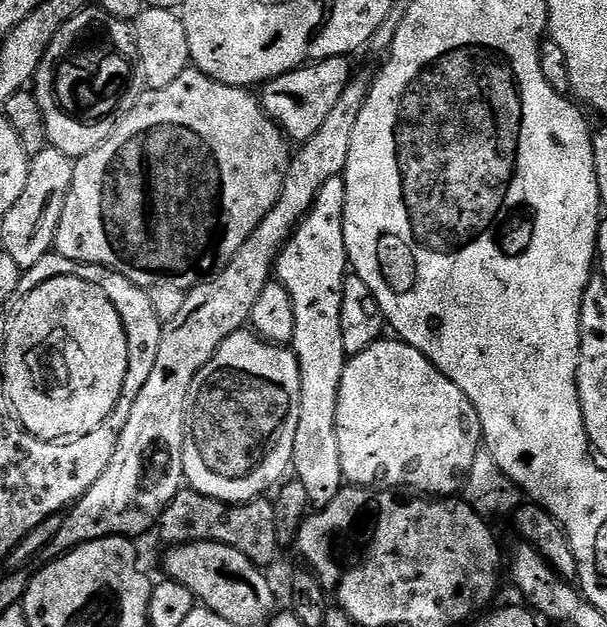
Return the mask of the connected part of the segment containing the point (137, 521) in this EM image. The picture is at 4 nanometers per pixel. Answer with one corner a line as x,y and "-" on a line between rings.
371,72
356,73
349,80
322,127
318,127
318,131
297,148
300,149
297,153
295,150
291,154
288,174
274,207
264,216
262,223
258,223
250,239
238,247
238,255
234,255
234,259
230,259
226,268
215,277
187,290
178,315
174,315
172,321
164,322
158,360
154,362
150,379
146,379
138,399
134,399
134,407
130,407
130,419
126,419
126,427
122,427
118,447
114,447
114,459
110,459
110,467
102,471
98,483
94,483
94,487
90,487
90,491
67,510
62,527
58,527
58,535
54,535
52,543
44,549
42,557
45,562
54,561
91,541
107,537
136,539
139,533
157,528
162,511
166,511
174,495
178,495
185,484
182,455
186,435
186,395
190,383
194,383
194,375
210,363
224,340
251,322
254,302
273,276
276,259
292,236
292,230
312,210
318,191
326,187
326,179
343,174
350,159
354,127
358,115
362,115
373,80

